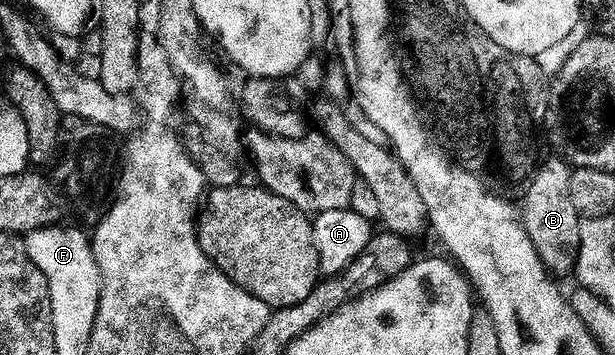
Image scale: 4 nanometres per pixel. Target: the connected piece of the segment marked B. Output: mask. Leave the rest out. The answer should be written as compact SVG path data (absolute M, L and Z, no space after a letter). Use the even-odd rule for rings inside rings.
M544 159L537 178L532 182L521 200L521 215L534 248L546 267L556 275L569 273L576 265L580 244L581 217L573 206L573 171L566 159ZM523 203L523 204L522 204Z

